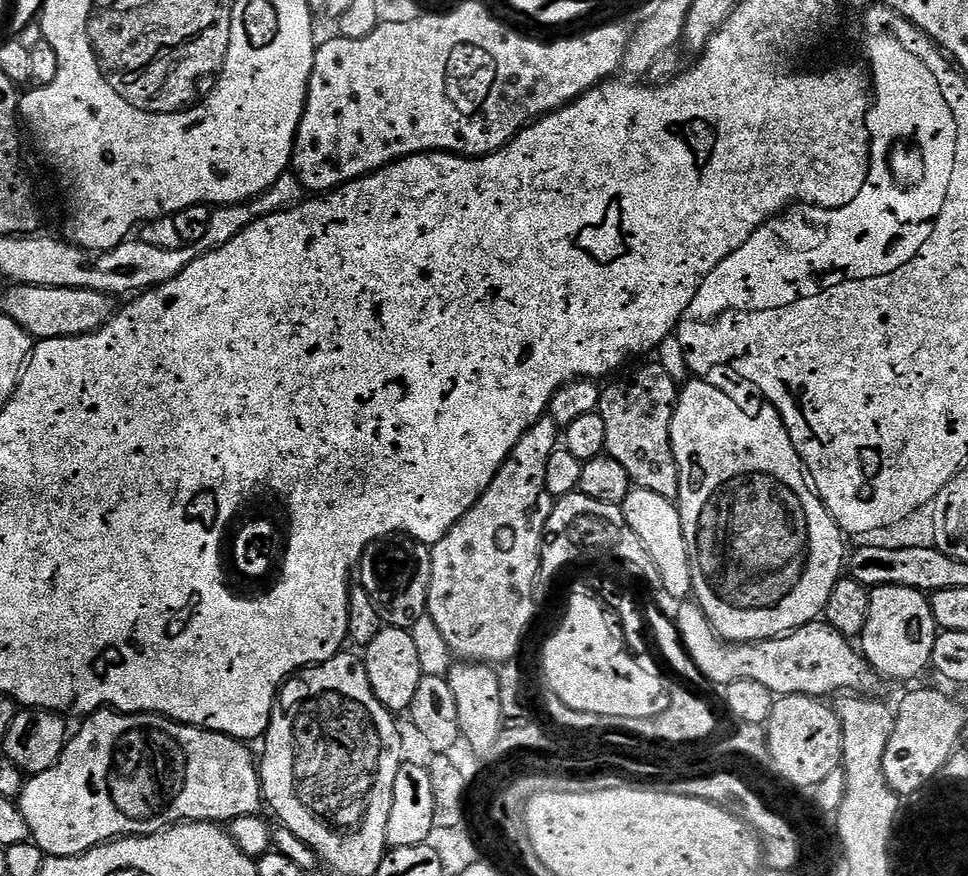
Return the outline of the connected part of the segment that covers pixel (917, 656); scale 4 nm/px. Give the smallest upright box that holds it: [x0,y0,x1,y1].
[858,586,938,681]

